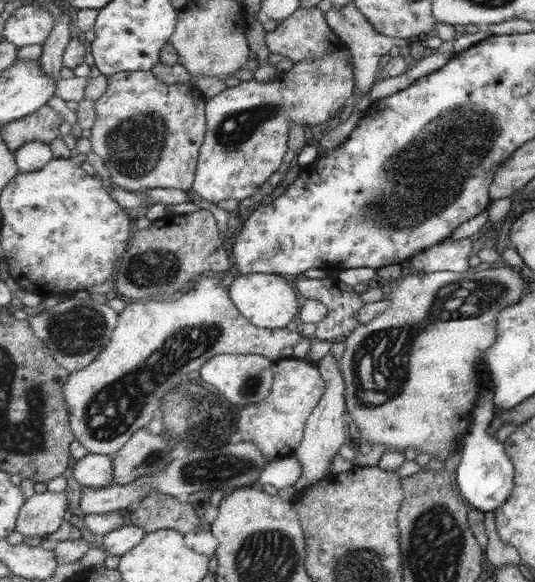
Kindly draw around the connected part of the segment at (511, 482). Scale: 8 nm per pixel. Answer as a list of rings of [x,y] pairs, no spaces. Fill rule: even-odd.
[[[486,383],[480,392],[479,404],[475,408],[475,421],[472,422],[471,432],[461,438],[463,442],[462,458],[456,470],[456,482],[470,505],[480,512],[495,511],[506,504],[515,490],[515,465],[506,451],[503,443],[490,436],[488,428],[495,418],[493,391]]]

